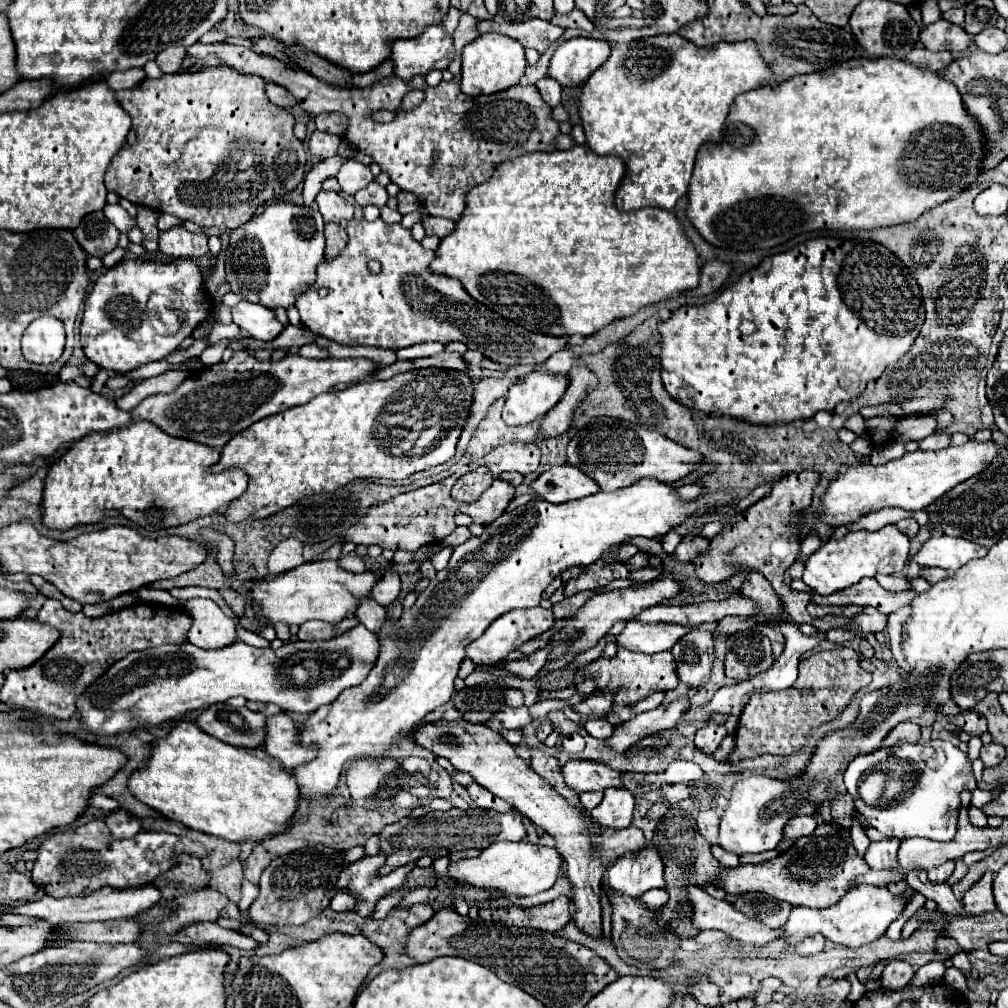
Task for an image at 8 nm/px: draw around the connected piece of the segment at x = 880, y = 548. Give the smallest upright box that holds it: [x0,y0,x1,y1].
[802,526,910,596]

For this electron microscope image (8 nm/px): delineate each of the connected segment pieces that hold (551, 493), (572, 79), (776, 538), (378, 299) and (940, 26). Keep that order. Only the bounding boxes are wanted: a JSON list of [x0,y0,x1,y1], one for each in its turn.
[[532,464,600,504],[550,38,610,86],[692,470,822,624],[296,220,568,366],[920,20,972,52]]

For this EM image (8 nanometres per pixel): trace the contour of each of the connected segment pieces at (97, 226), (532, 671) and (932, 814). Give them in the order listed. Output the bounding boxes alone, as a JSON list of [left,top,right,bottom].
[[74,212,118,258],[502,646,550,680],[844,740,976,842]]

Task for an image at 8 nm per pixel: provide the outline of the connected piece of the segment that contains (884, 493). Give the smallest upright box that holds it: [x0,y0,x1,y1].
[820,440,1006,526]

